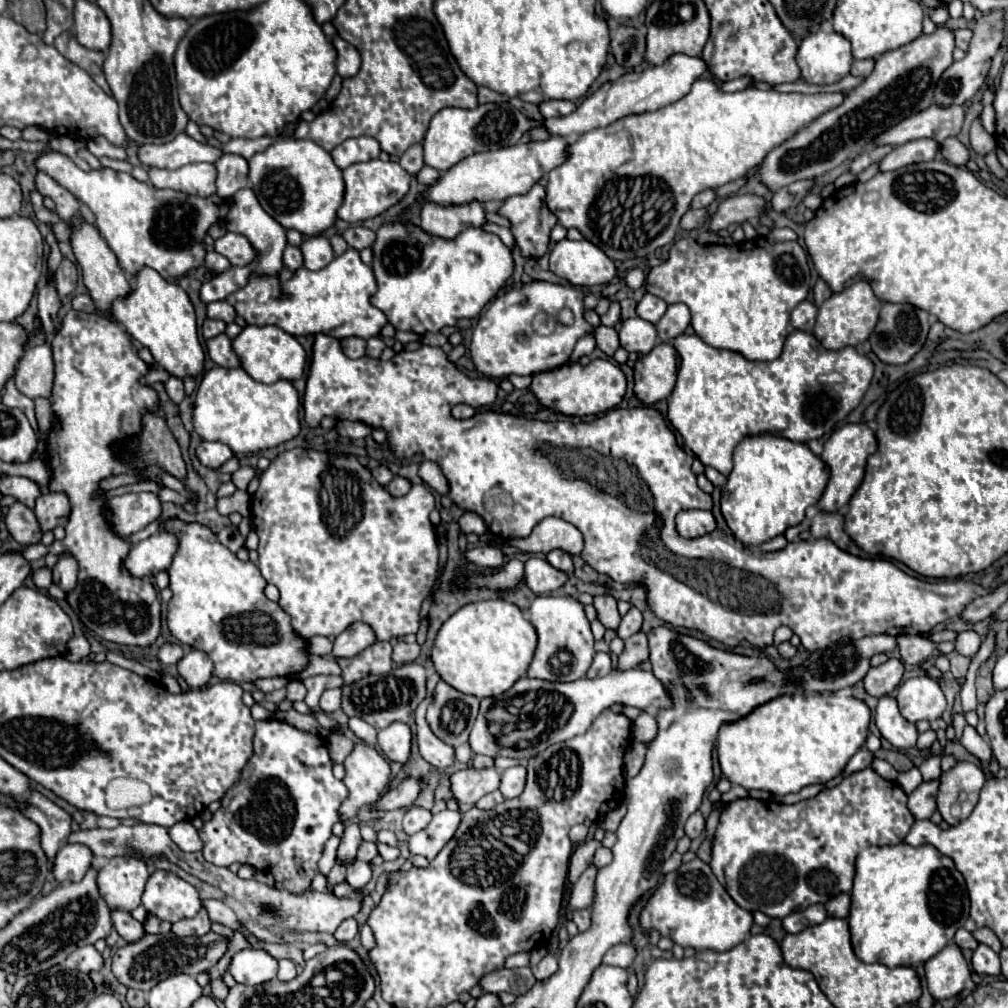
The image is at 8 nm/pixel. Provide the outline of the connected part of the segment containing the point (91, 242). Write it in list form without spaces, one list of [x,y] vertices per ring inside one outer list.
[[[86,222],[80,230],[72,230],[72,250],[78,260],[78,266],[82,268],[84,284],[86,284],[90,296],[94,298],[94,302],[98,302],[98,310],[102,310],[102,314],[106,314],[106,318],[110,318],[110,302],[114,302],[114,298],[118,298],[118,294],[126,294],[126,290],[130,290],[130,278],[120,270],[114,252],[102,240],[98,228],[88,226]]]

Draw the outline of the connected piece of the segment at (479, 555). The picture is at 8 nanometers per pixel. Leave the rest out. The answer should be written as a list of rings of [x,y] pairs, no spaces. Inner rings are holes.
[[[484,544],[484,546],[476,546],[468,550],[466,560],[478,568],[498,568],[504,562],[504,554],[498,546]]]

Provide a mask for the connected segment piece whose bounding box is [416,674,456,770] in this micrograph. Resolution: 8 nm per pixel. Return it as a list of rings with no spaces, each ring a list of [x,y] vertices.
[[[433,674],[427,680],[427,692],[428,696],[422,701],[422,704],[418,706],[416,710],[416,726],[418,726],[418,732],[416,732],[416,738],[418,738],[418,748],[420,748],[420,754],[422,758],[436,766],[436,768],[448,768],[454,764],[456,756],[454,756],[454,748],[444,744],[442,740],[438,740],[432,730],[428,728],[428,723],[426,721],[426,711],[430,704],[431,696],[433,691],[439,682],[440,677],[438,674]]]

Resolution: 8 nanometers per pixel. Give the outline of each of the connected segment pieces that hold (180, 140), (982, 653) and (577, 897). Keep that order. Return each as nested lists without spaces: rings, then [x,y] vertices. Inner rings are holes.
[[[178,134],[172,142],[168,144],[142,144],[138,148],[138,160],[146,168],[180,168],[184,164],[192,162],[216,162],[222,156],[222,152],[216,146],[200,144],[188,134]]]
[[[988,634],[984,644],[982,644],[982,648],[978,650],[978,654],[971,660],[965,681],[961,686],[960,699],[964,714],[974,710],[978,704],[975,686],[976,674],[978,674],[978,670],[984,660],[990,656],[992,650],[994,650],[994,638],[992,638],[992,634]]]
[[[590,864],[584,874],[580,876],[580,880],[572,886],[572,894],[570,894],[570,902],[568,902],[568,910],[580,910],[580,908],[590,908],[594,902],[594,878],[598,874],[598,868],[594,864]]]

